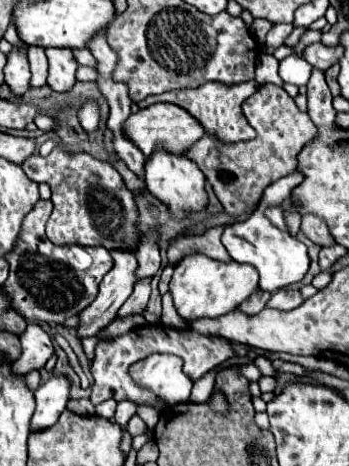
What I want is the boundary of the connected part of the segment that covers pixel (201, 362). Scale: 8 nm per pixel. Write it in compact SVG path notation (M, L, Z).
M145 325L145 327L135 327L129 333L121 335L121 337L113 337L113 339L101 339L95 347L95 357L91 361L91 375L93 375L93 391L89 401L93 405L99 405L105 399L115 399L115 401L123 401L123 399L135 401L139 405L153 406L157 403L166 403L158 395L147 391L141 387L135 387L135 383L131 381L131 377L127 375L127 367L151 353L173 353L177 357L183 359L183 371L185 375L189 375L193 381L197 381L199 377L203 377L209 369L221 365L223 361L227 361L233 355L231 345L221 339L221 337L207 337L195 331L177 331L165 325Z

